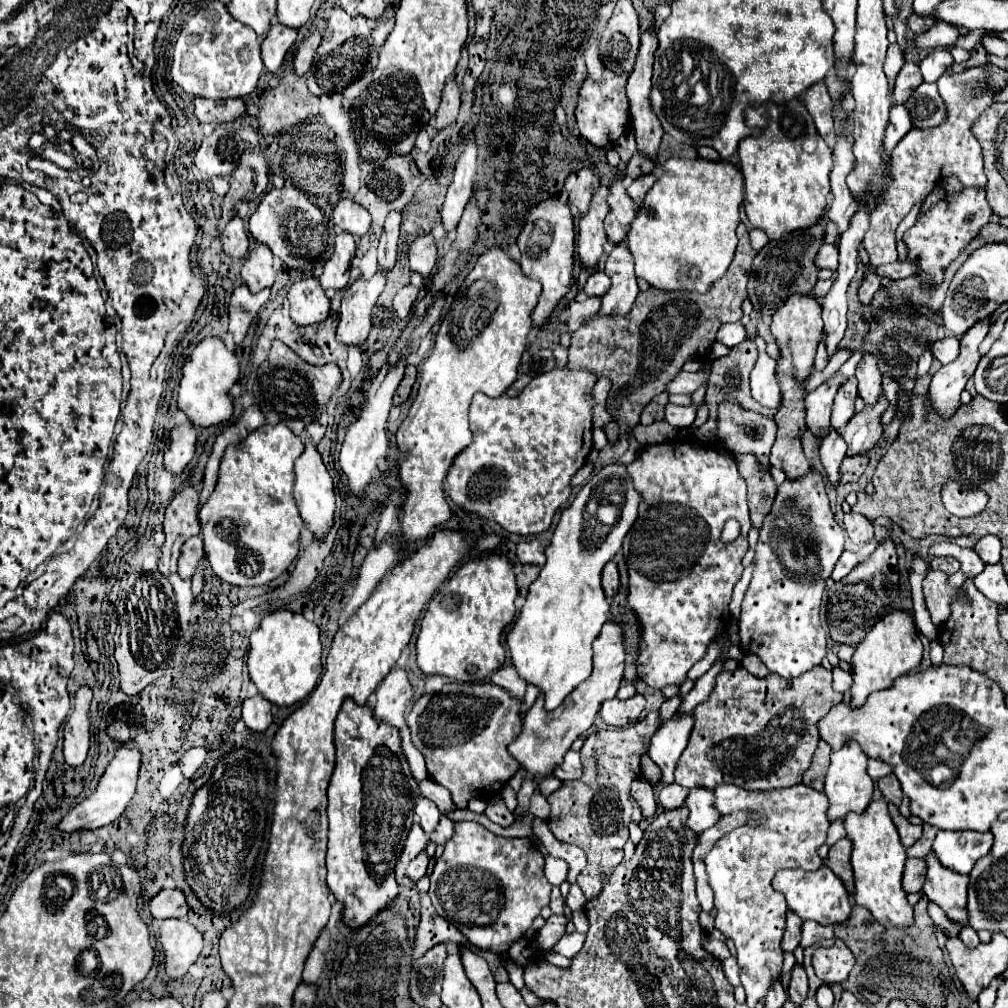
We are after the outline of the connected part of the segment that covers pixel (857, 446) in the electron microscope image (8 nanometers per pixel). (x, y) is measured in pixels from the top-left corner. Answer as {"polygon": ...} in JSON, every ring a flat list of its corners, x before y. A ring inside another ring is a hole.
{"polygon":[[882,393,878,403,866,405,842,429,838,429,842,439,848,443,848,453,846,453,848,457,868,453,878,443,880,435,884,433,884,425,880,417,886,411,886,407,888,407,888,399]]}

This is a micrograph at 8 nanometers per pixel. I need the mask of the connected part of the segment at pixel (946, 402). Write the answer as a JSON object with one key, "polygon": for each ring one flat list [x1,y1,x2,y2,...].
{"polygon":[[988,319,976,323,964,337,960,345,960,355,956,361,940,367,930,383,930,399,934,411,942,419,950,419,954,411,962,405,960,393,964,391,968,379,974,375,976,365,980,361,978,345,988,335]]}

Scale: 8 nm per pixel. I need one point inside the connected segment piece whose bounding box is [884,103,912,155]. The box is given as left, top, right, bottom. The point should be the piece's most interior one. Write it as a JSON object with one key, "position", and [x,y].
{"position":[900,124]}

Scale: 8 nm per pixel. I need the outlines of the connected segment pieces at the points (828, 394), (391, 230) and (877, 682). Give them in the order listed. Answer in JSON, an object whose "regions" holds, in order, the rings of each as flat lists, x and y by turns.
{"regions":[[[834,375,832,379,824,381,816,391,806,395,806,423,816,437,830,427,830,407,834,395,838,393,844,381,846,381,844,375]],[[392,211,386,219,384,233,378,243,378,271,388,273,396,263,396,249,398,249,398,231,400,231,400,211]],[[892,611,882,621,878,621,872,631,860,641,856,647,856,653,852,657,852,699,850,707,860,707,866,703,866,697,872,691,888,689,892,687,894,679,900,675,910,673,916,669,922,661,922,643,918,639,918,633,914,629,914,621,906,611]]]}

